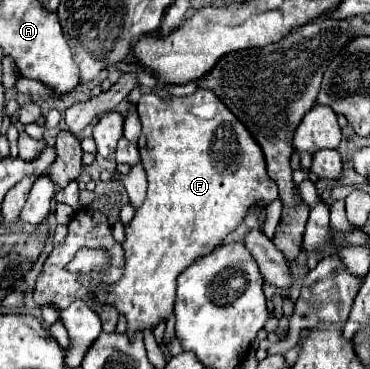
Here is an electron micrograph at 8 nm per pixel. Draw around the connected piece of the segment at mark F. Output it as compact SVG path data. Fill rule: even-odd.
M197 89L189 97L173 99L161 99L153 93L141 95L137 113L143 123L139 153L149 179L147 197L135 211L133 219L125 225L123 275L111 285L101 283L91 289L97 303L109 303L121 315L125 315L129 339L133 339L135 333L155 329L161 321L171 317L175 303L175 281L177 275L187 269L187 265L219 247L223 239L241 225L253 205L269 205L277 199L277 185L267 175L265 157L259 145L243 127L243 123L215 97L213 91Z

